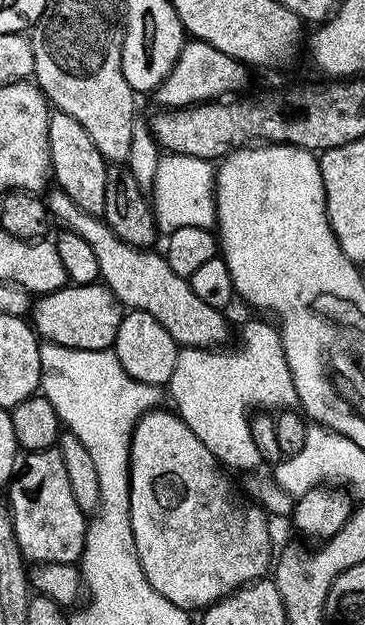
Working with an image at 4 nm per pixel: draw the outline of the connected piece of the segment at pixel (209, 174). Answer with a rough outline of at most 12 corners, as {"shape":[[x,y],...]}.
{"shape":[[165,153],[152,174],[157,227],[216,224],[207,158]]}

